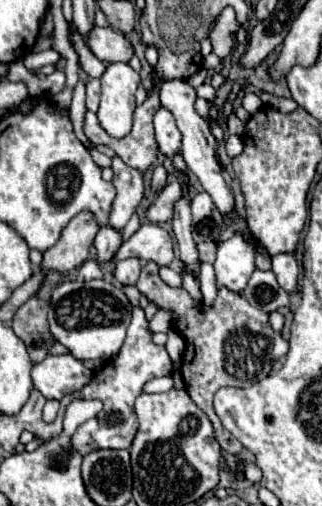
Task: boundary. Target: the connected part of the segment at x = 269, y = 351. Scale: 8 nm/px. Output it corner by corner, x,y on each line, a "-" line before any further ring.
147,262
143,266
135,286
157,308
169,310
173,314
173,322
175,322
173,328
187,342
187,350
183,354
183,364
181,364
185,390
191,396
191,400
209,416
221,448
237,456
243,446
229,430
223,428
219,416
213,410
213,396
223,386
249,388
261,382
265,376
269,376
273,362
289,352
289,342
281,336
281,332
275,332
271,328
267,312
251,306
241,294
225,286
219,286
217,298
211,304
211,308
205,308
205,304
193,300
185,288
171,288
169,284
159,280
155,262

